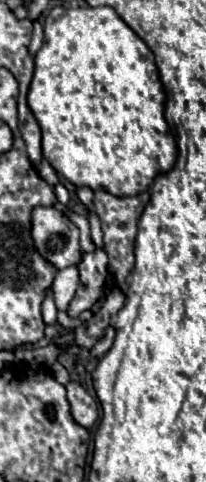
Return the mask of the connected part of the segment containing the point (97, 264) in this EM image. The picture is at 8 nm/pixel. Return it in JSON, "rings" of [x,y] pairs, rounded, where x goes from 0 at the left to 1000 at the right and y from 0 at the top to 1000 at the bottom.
{"rings":[[[495,515],[408,527],[388,544],[388,593],[359,622],[340,627],[330,656],[379,656],[388,647],[437,643],[447,631],[505,610],[515,573],[524,573],[515,548],[524,548],[524,531]]]}

